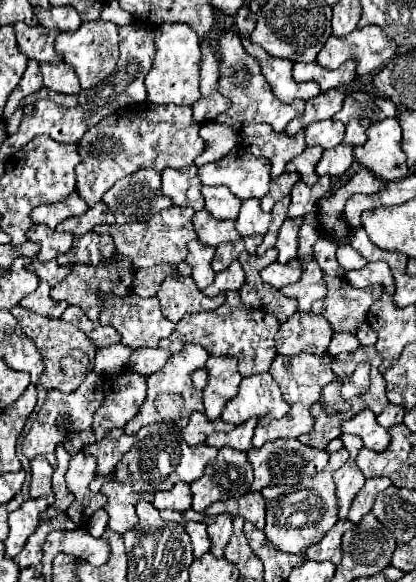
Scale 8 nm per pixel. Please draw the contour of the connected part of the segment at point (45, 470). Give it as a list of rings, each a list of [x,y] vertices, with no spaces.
[[[37,457],[31,461],[31,487],[29,487],[29,495],[33,499],[45,497],[49,501],[49,505],[53,505],[55,495],[51,489],[51,475],[53,475],[53,467],[49,465],[49,461],[45,461],[45,457]]]

